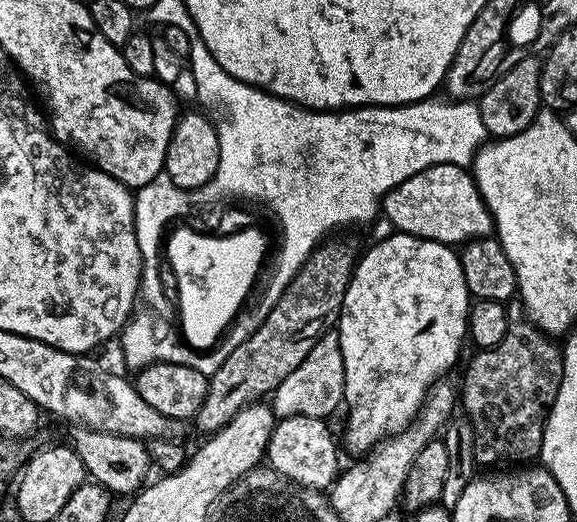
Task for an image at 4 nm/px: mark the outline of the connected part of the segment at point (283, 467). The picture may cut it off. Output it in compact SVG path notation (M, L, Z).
M283 416L274 423L267 453L268 467L304 488L329 490L339 475L337 444L326 421L310 416Z

